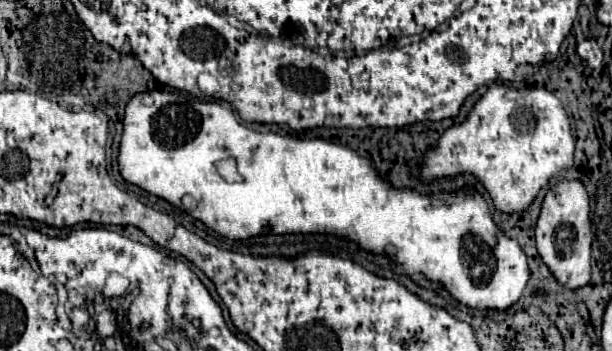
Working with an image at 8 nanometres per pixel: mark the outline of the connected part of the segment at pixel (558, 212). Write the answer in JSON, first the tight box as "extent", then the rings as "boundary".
{"extent":[535,180,591,288],"boundary":[[[579,180],[559,182],[557,188],[549,190],[541,216],[535,226],[535,242],[537,252],[543,258],[545,266],[551,270],[553,278],[569,288],[581,288],[591,280],[591,222],[589,222],[589,196]]]}

